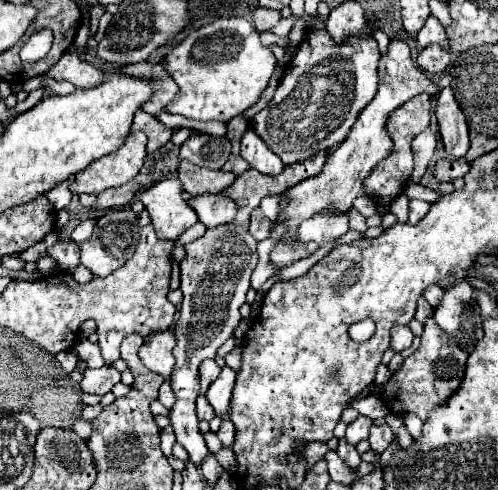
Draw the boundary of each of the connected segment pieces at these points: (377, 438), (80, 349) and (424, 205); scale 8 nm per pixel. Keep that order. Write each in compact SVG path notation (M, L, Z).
M383 424L383 426L373 426L371 430L369 430L369 444L371 444L371 450L373 452L377 452L377 454L381 454L389 444L391 444L391 440L393 440L393 432L391 432L391 428L387 426L387 424Z
M87 338L79 340L75 344L75 352L79 356L79 360L83 360L89 368L101 368L105 362L101 358L101 352L99 352L99 346L97 344L91 344Z
M411 200L409 202L409 224L417 224L429 212L429 202L425 200Z

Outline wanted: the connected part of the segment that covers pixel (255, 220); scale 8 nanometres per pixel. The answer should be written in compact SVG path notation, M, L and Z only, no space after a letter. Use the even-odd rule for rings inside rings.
M257 208L251 214L249 233L259 242L270 236L273 222L263 216L262 212Z

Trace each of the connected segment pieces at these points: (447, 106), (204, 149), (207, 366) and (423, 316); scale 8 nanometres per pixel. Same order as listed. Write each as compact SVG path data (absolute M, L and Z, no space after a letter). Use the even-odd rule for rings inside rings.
M441 88L439 100L437 100L437 121L443 146L447 154L453 158L461 158L469 150L469 132L467 132L467 120L459 108L459 104L453 98L451 88Z
M191 134L189 140L181 146L181 158L191 160L197 166L205 166L209 170L219 170L231 154L231 142L227 138L215 138L207 134ZM201 140L201 146L197 146Z
M203 360L199 366L199 378L201 378L201 394L207 392L211 382L219 376L221 368L215 364L215 360Z
M421 298L421 300L417 302L417 314L415 314L415 320L419 320L421 324L425 324L427 318L431 318L431 316L433 316L433 308L427 304L425 298Z

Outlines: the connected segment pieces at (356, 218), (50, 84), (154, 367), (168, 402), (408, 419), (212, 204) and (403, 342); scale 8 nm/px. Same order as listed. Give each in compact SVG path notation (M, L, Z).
M351 208L349 226L351 226L351 230L357 230L357 232L365 232L365 230L367 230L367 224L365 224L365 216L361 216L361 214L359 214L355 208Z
M45 80L45 88L51 88L55 94L71 94L75 90L69 82L57 82L57 80Z
M155 332L151 338L147 338L139 350L141 362L155 374L161 374L165 380L169 380L175 358L173 358L173 346L175 336L173 332Z
M163 382L161 388L159 388L159 402L165 406L165 408L171 408L175 404L175 396L171 392L171 386L169 382Z
M405 416L405 426L407 426L407 432L413 436L413 440L419 440L421 438L423 422L417 420L417 416Z
M203 194L187 202L207 228L217 228L221 224L233 222L237 214L237 202L223 194Z
M393 326L391 328L391 348L395 352L409 348L411 342L413 342L413 332L409 326Z

